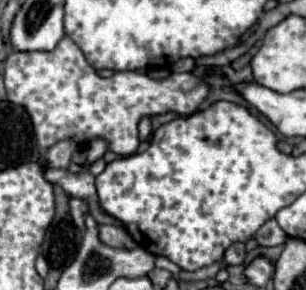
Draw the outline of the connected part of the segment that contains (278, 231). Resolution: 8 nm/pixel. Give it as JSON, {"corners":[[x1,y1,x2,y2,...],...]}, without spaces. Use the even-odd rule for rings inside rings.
{"corners":[[271,219,271,221,267,221,267,223,259,229,259,233,269,233,269,235,271,235,271,237,269,237,269,239,271,239,271,241,269,241,269,243,271,243,271,247,282,245,287,241,285,232,281,227,279,227,279,225,277,225,277,223,275,223,275,221,273,221,273,219]]}

